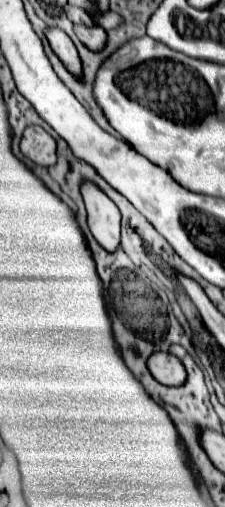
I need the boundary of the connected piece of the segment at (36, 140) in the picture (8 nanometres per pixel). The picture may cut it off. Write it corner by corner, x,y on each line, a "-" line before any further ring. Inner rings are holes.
26,127
20,141
20,151
40,167
52,167
56,163
56,143
42,127

